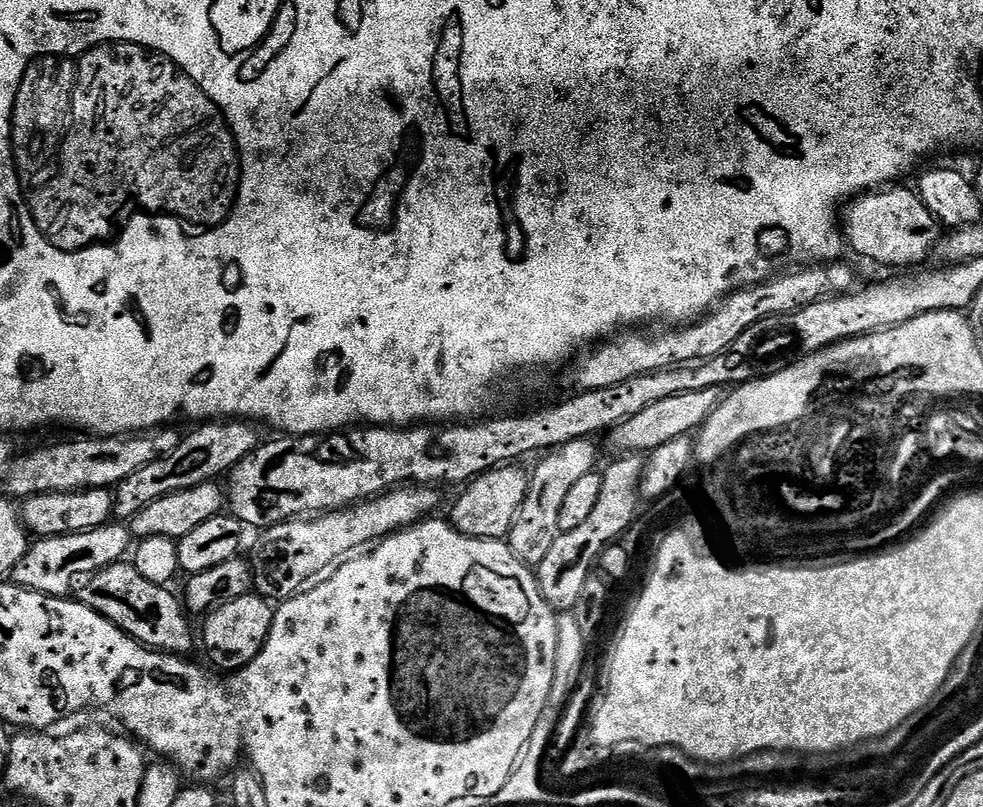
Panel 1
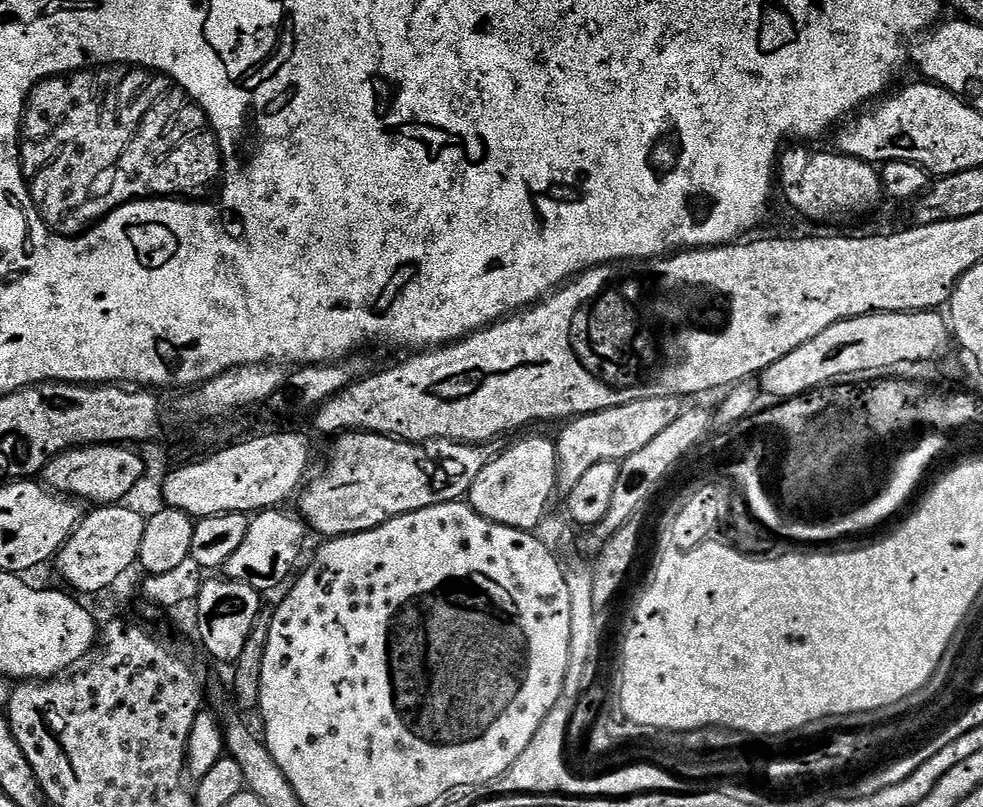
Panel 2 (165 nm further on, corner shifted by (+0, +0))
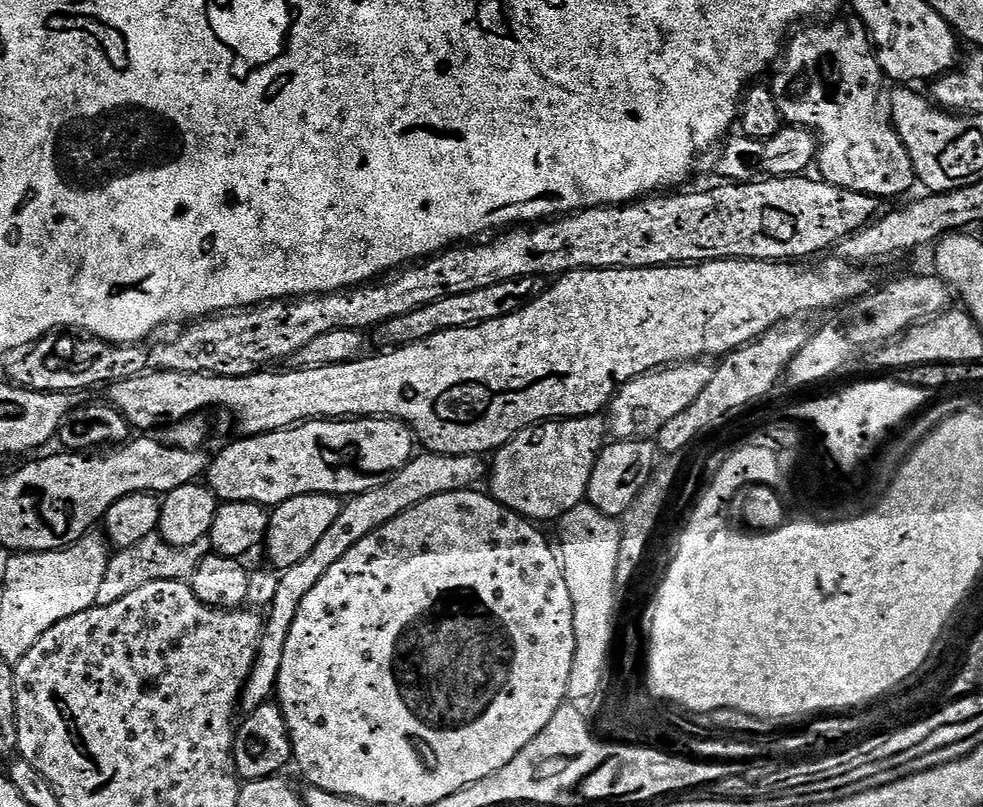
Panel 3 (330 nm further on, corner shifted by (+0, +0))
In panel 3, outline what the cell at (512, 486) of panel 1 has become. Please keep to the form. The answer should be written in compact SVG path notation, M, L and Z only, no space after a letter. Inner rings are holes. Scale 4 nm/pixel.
M600 414L594 416L578 416L575 420L550 420L543 424L537 424L531 428L525 428L524 431L519 432L509 444L505 444L503 448L495 453L494 459L496 459L496 462L493 464L492 468L490 466L490 476L492 472L492 488L490 487L490 495L502 506L514 510L519 516L528 517L528 519L533 522L541 522L540 520L552 520L552 522L559 521L560 517L566 515L568 512L572 512L574 506L585 503L588 487L590 486L590 478L594 474L596 460L599 459L601 452L603 452L606 447L604 435L607 437L609 432L610 428L606 423L605 417Z

